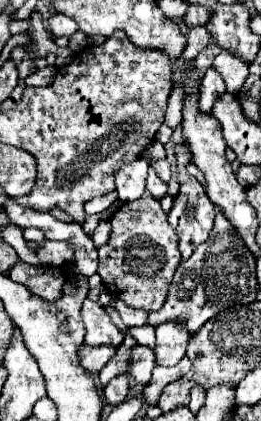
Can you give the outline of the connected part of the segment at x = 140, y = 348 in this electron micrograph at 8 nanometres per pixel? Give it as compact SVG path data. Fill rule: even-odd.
M137 345L131 353L131 363L129 363L127 375L131 379L135 379L135 383L139 383L139 385L147 385L147 381L151 381L153 367L155 367L153 351L145 345Z

